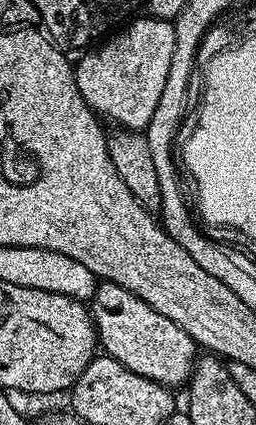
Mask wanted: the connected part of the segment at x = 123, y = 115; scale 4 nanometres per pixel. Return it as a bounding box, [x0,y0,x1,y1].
[73,19,175,133]

